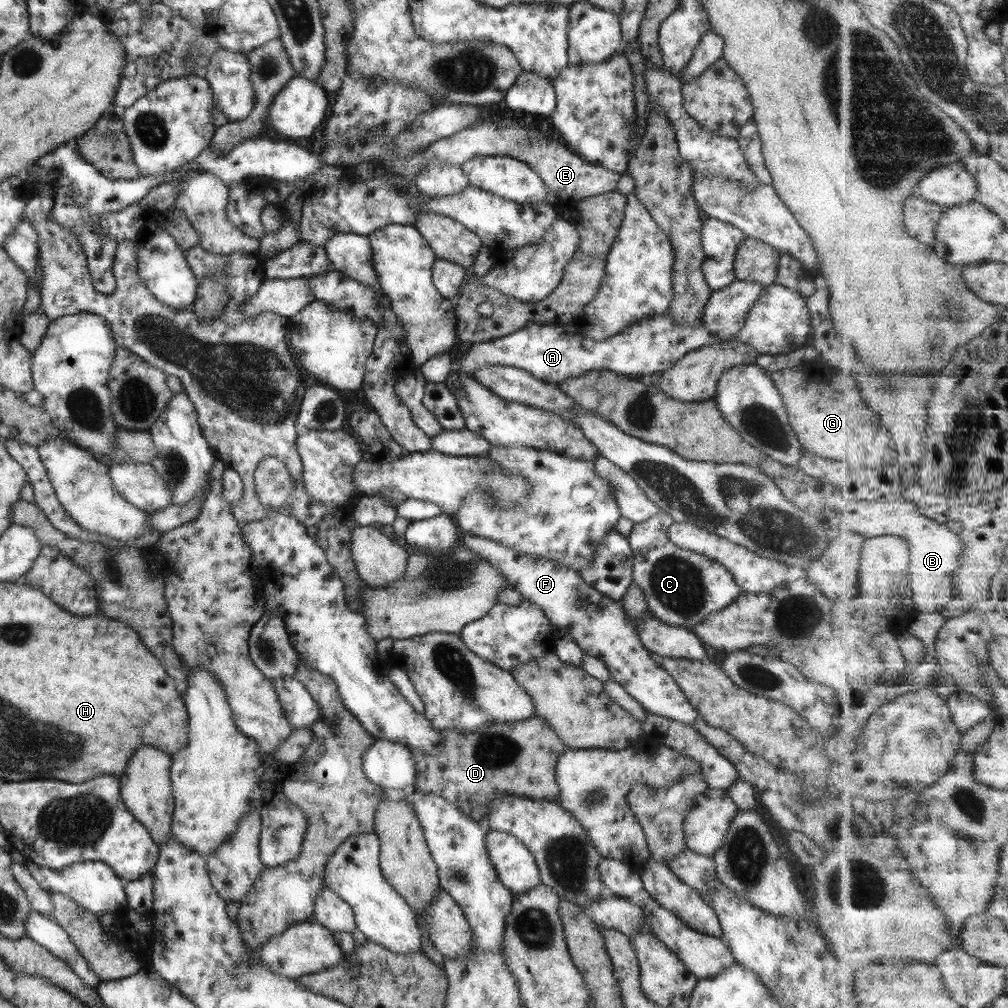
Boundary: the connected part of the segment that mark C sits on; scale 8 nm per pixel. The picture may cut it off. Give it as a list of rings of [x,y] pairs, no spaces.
[[[663,511],[655,513],[646,521],[634,523],[626,536],[630,546],[632,583],[645,597],[648,614],[666,624],[691,629],[709,614],[731,605],[742,592],[733,582],[726,568],[703,555],[677,548],[668,538],[672,518]]]

